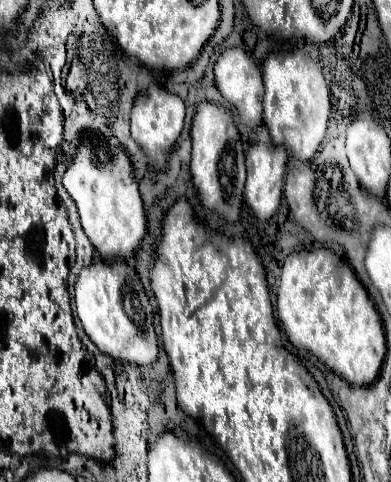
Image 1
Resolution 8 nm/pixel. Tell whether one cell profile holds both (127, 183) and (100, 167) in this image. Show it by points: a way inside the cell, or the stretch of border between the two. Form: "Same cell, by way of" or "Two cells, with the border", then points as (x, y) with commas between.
Same cell, by way of (127, 181)

